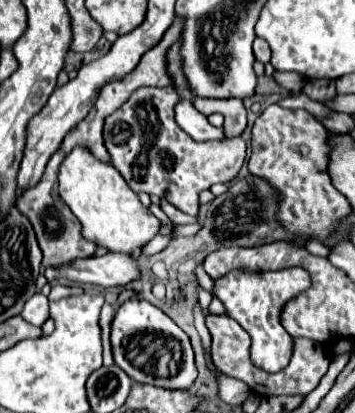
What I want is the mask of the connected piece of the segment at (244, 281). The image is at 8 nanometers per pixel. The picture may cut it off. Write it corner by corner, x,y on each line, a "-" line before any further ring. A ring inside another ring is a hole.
282,268
272,272
256,272
256,270
232,270
222,278
214,280
212,294
224,304
226,314
232,316
252,338
250,358
254,366
266,372
280,372
288,366
294,350
294,338
282,326
282,310
288,300
298,296
300,292
312,286
310,274
300,268

